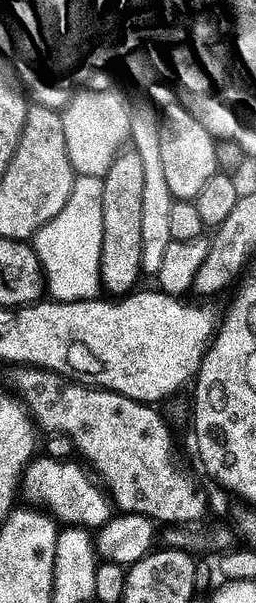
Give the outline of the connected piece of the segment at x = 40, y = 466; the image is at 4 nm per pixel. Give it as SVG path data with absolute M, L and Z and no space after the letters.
M34 459L23 478L23 496L30 505L44 506L62 525L100 530L115 515L109 496L93 481L94 473L76 459Z

